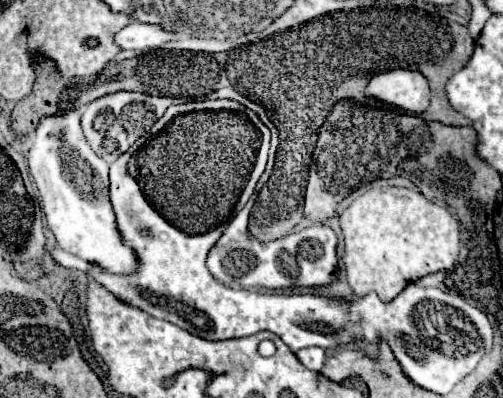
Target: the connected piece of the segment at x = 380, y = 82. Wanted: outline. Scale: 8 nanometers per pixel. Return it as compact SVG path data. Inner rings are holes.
M391 70L369 80L367 96L389 102L405 112L421 114L429 106L429 84L421 72Z

